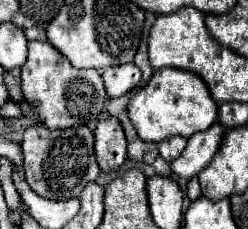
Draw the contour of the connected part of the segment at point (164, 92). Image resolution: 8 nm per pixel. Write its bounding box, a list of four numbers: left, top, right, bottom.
[128,69,218,143]

